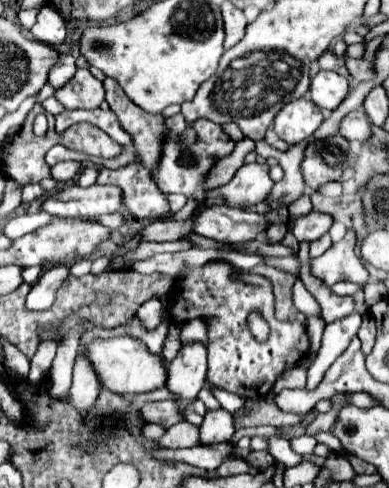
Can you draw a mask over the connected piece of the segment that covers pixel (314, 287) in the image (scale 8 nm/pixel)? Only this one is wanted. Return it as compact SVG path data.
M309 242L299 244L299 260L301 260L300 278L307 290L313 294L313 298L317 300L317 304L321 306L323 320L329 324L329 322L349 316L355 310L353 296L337 296L329 290L329 286L325 282L312 276Z

